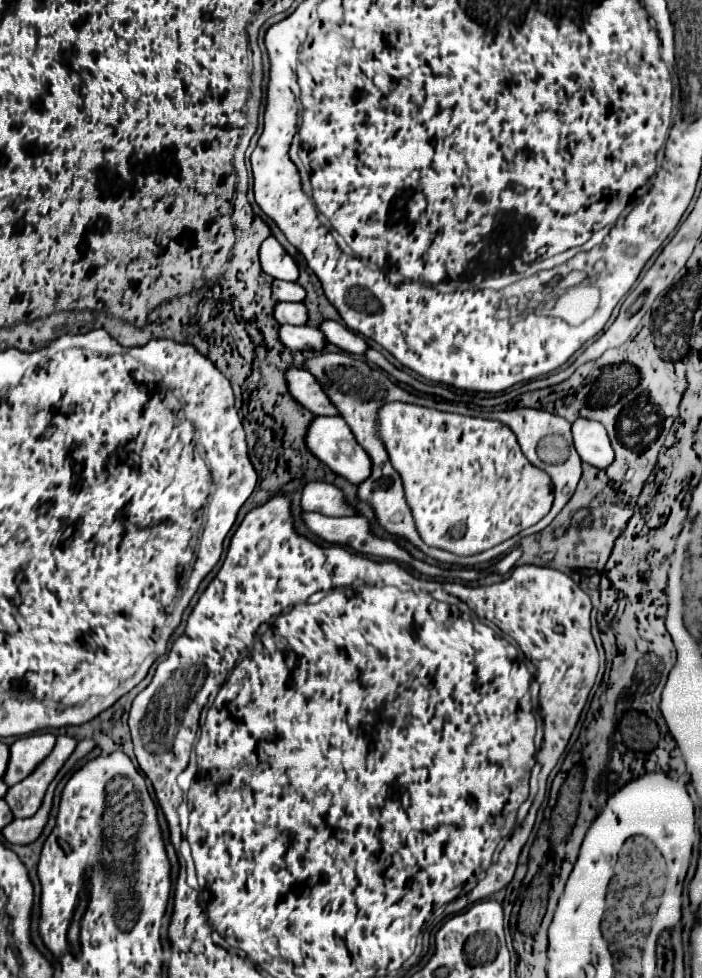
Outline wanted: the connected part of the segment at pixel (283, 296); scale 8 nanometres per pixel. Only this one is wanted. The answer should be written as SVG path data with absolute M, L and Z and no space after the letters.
M275 280L271 284L271 292L277 300L289 300L289 302L301 302L305 298L305 290L295 284L295 282L283 282L283 280Z

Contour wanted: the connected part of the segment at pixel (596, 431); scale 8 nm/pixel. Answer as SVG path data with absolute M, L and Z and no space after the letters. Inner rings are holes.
M577 418L571 426L571 432L575 450L583 462L597 468L607 468L607 464L613 462L613 448L601 422Z

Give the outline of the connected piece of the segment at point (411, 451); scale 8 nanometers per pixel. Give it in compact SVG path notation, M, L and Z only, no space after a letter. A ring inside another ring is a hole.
M387 402L377 412L379 440L399 472L421 540L457 556L485 552L537 524L553 504L549 474L525 460L509 426Z

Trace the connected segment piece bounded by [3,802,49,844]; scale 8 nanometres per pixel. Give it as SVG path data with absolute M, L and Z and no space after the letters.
M45 802L39 814L33 814L31 818L15 818L13 822L9 822L3 828L3 836L9 844L29 844L33 840L37 840L37 836L41 834L45 820L47 820L47 812L49 812L49 804Z

